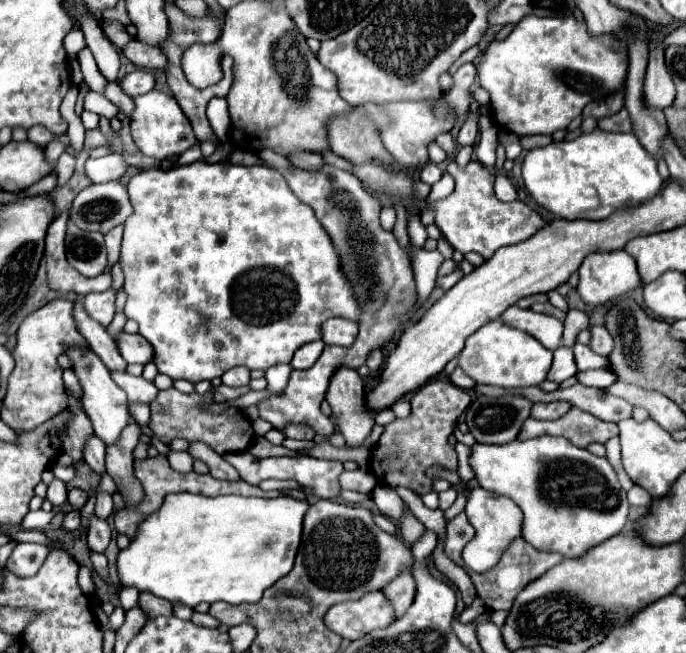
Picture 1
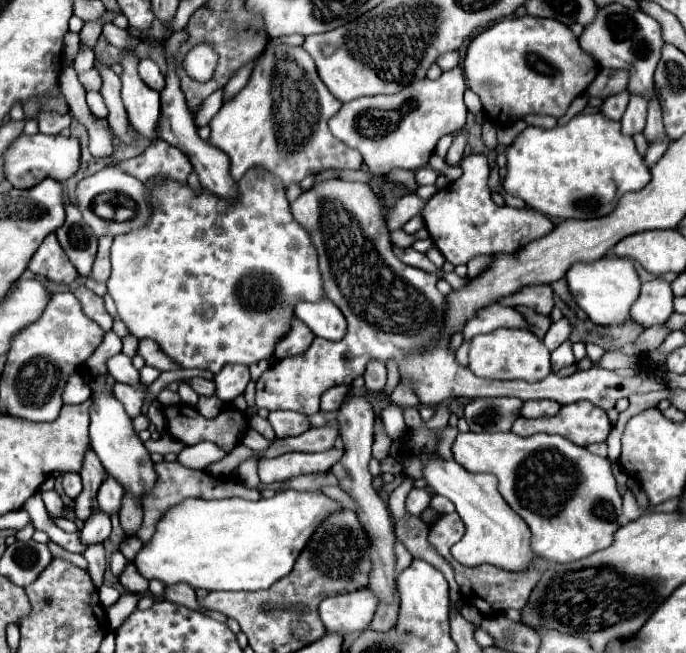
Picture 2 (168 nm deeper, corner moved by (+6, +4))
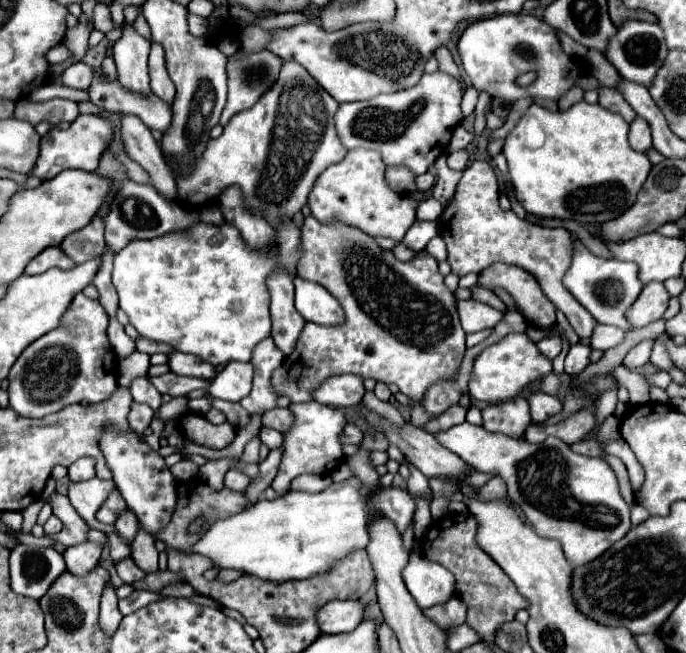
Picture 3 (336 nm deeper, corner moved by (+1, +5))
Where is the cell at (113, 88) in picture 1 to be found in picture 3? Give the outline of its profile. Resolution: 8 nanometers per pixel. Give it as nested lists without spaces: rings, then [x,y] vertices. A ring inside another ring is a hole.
[[[77,62],[61,74],[61,82],[75,90],[87,90],[89,82],[91,82],[91,68],[83,62]]]

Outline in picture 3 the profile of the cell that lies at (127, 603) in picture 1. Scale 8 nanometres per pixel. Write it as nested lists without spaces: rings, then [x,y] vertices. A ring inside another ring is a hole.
[[[107,534],[107,542],[109,542],[109,548],[111,548],[111,558],[113,558],[113,562],[119,562],[119,560],[123,560],[125,556],[129,556],[131,554],[131,548],[119,538],[119,534]]]

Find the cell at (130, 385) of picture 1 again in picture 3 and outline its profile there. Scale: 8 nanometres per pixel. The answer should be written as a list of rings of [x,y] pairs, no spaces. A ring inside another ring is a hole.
[[[131,404],[131,412],[129,412],[129,426],[133,432],[139,432],[143,434],[145,428],[151,424],[151,418],[153,418],[153,410],[147,408],[147,404]]]

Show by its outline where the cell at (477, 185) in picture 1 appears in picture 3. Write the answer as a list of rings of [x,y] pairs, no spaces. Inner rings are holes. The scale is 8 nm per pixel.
[[[473,162],[469,168],[465,168],[451,204],[437,218],[437,228],[443,240],[447,242],[447,262],[451,264],[451,272],[455,272],[457,276],[465,276],[469,272],[479,274],[497,262],[521,266],[537,278],[545,296],[567,316],[577,336],[581,340],[591,338],[597,320],[563,288],[561,282],[563,274],[571,264],[571,234],[565,228],[535,226],[527,220],[521,220],[515,212],[501,210],[499,182],[493,168],[487,162]]]

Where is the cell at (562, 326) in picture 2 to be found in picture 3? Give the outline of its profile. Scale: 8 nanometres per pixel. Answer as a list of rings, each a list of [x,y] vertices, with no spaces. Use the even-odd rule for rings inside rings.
[[[543,338],[537,346],[549,360],[553,360],[555,356],[559,356],[559,352],[563,348],[563,342],[561,342],[561,338]]]

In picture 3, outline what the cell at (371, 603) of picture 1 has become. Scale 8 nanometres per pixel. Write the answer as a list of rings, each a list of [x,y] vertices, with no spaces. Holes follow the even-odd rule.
[[[331,600],[317,610],[317,624],[323,634],[351,632],[365,618],[359,600]]]

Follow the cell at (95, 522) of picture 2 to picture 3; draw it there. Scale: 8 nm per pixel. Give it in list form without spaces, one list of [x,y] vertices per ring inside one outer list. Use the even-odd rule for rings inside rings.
[[[85,542],[85,544],[79,544],[79,546],[71,546],[71,548],[65,550],[63,558],[65,558],[67,570],[71,574],[85,576],[99,564],[101,546],[95,544],[95,542]]]

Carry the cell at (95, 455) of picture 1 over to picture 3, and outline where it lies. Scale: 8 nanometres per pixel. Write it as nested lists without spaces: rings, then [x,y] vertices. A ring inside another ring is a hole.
[[[125,512],[125,514],[117,520],[115,528],[117,528],[117,532],[131,544],[133,538],[135,538],[135,534],[137,534],[137,530],[139,530],[139,522],[137,522],[137,518],[135,518],[133,512]]]

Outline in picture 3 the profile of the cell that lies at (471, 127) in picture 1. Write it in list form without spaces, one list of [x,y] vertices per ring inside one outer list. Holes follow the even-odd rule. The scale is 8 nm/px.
[[[461,150],[461,152],[449,154],[449,156],[447,156],[447,164],[449,164],[449,168],[453,168],[453,170],[465,170],[465,166],[467,166],[467,152]]]

